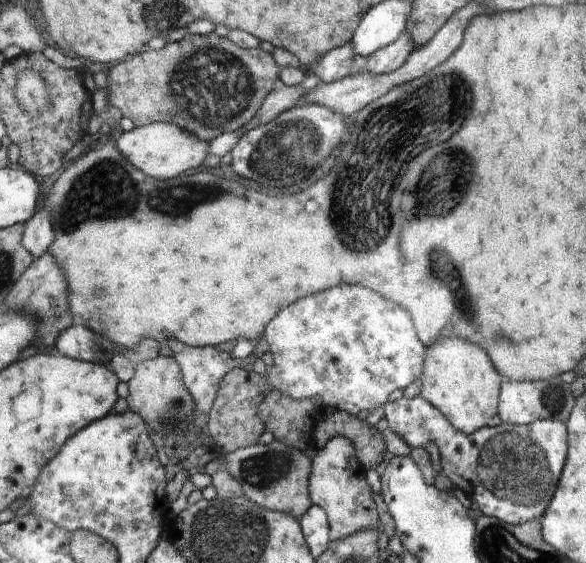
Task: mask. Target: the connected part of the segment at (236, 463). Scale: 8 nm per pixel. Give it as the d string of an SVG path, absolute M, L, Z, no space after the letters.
M275 439L269 444L256 443L228 452L224 457L222 465L225 466L225 470L240 483L243 495L252 503L259 504L261 508L288 513L296 519L302 518L311 509L312 459L303 454L300 449Z

